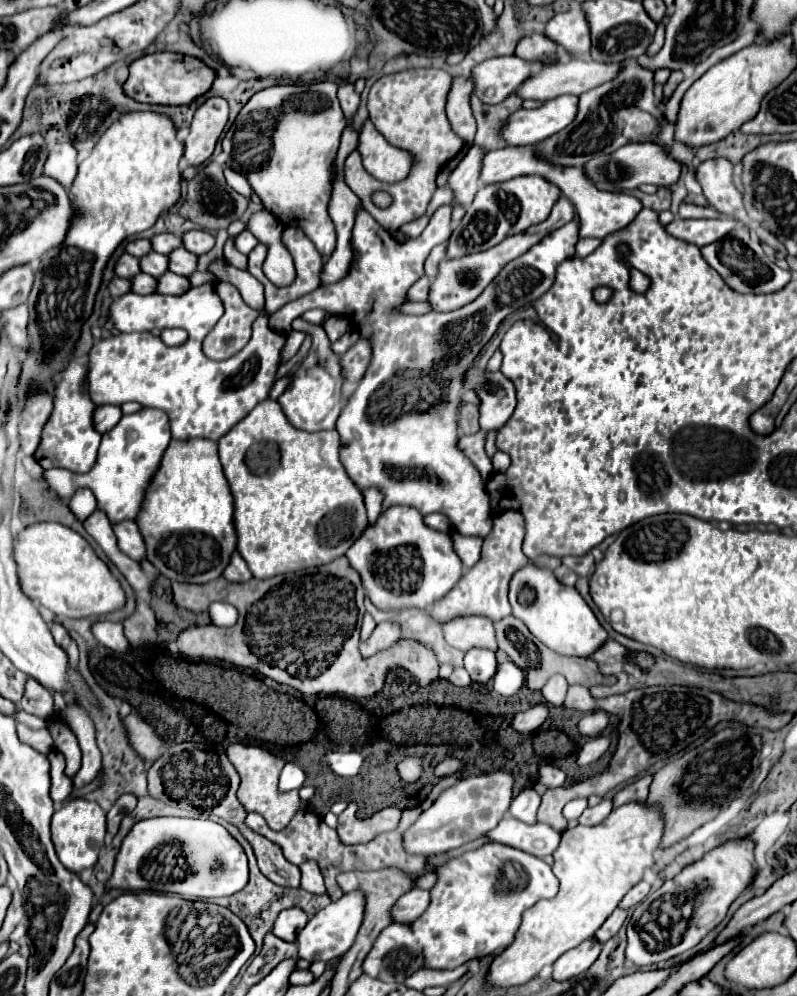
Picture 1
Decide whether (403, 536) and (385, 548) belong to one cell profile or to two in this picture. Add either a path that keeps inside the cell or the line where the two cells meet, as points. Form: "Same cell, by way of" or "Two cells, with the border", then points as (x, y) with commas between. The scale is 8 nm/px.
Same cell, by way of (385, 547)

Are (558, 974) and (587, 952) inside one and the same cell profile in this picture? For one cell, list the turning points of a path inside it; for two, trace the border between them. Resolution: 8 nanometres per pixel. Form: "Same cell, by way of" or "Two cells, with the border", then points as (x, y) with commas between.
Same cell, by way of (571, 964)

